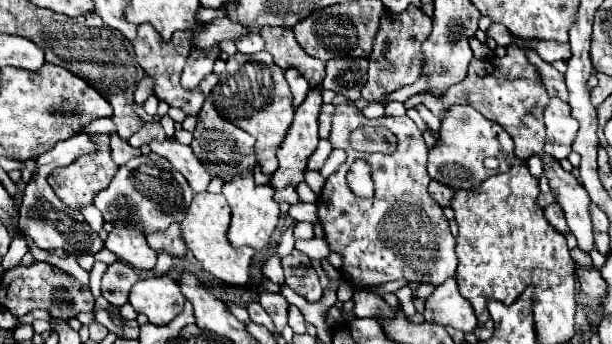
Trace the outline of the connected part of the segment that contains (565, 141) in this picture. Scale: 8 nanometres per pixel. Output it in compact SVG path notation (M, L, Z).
M551 98L551 102L545 108L545 128L545 152L555 160L567 158L573 150L571 146L579 130L579 122L575 122L575 118L569 112L569 104L565 104L559 98Z

